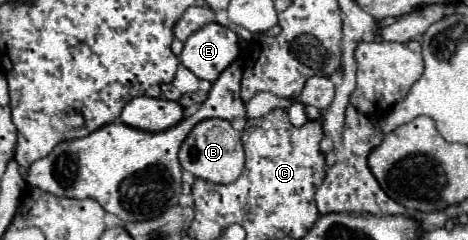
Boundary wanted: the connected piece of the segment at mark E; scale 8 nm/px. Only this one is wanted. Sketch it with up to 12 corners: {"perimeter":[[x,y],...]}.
{"perimeter":[[204,24],[184,42],[180,62],[214,82],[242,56],[238,34]]}

